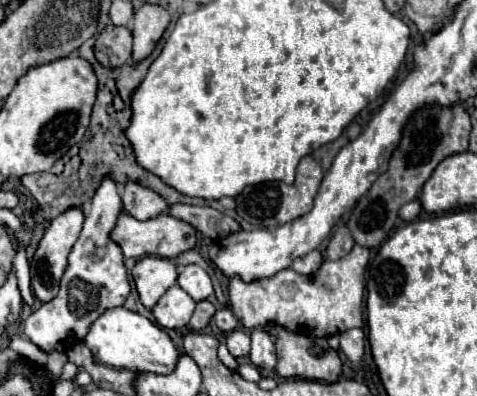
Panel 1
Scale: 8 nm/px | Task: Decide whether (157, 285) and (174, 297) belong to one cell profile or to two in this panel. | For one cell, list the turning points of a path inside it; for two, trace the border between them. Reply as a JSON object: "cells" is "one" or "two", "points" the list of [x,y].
{"cells":"two","points":[[152,310],[159,301],[159,298],[171,286],[177,283]]}

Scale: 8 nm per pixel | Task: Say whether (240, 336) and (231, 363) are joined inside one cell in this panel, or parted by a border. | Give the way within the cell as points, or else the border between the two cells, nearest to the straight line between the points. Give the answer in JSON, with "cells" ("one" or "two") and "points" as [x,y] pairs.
{"cells":"two","points":[[224,340],[227,345],[227,348],[229,348],[229,352],[231,352],[231,354],[240,361]]}

